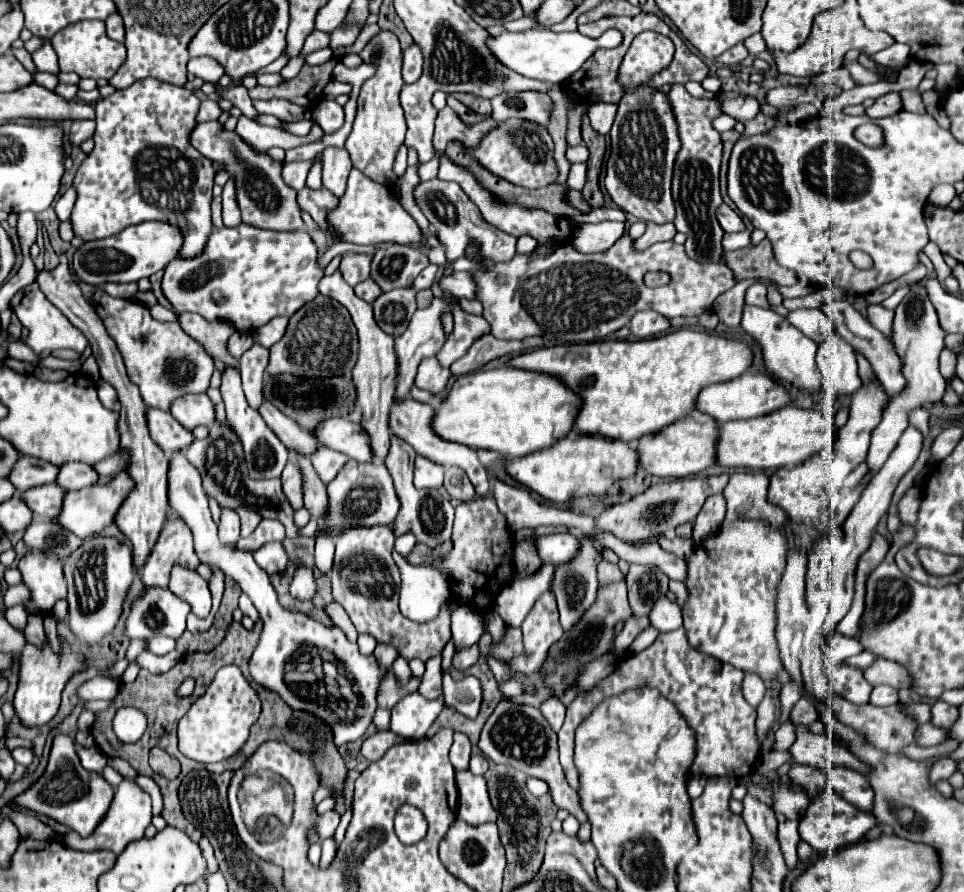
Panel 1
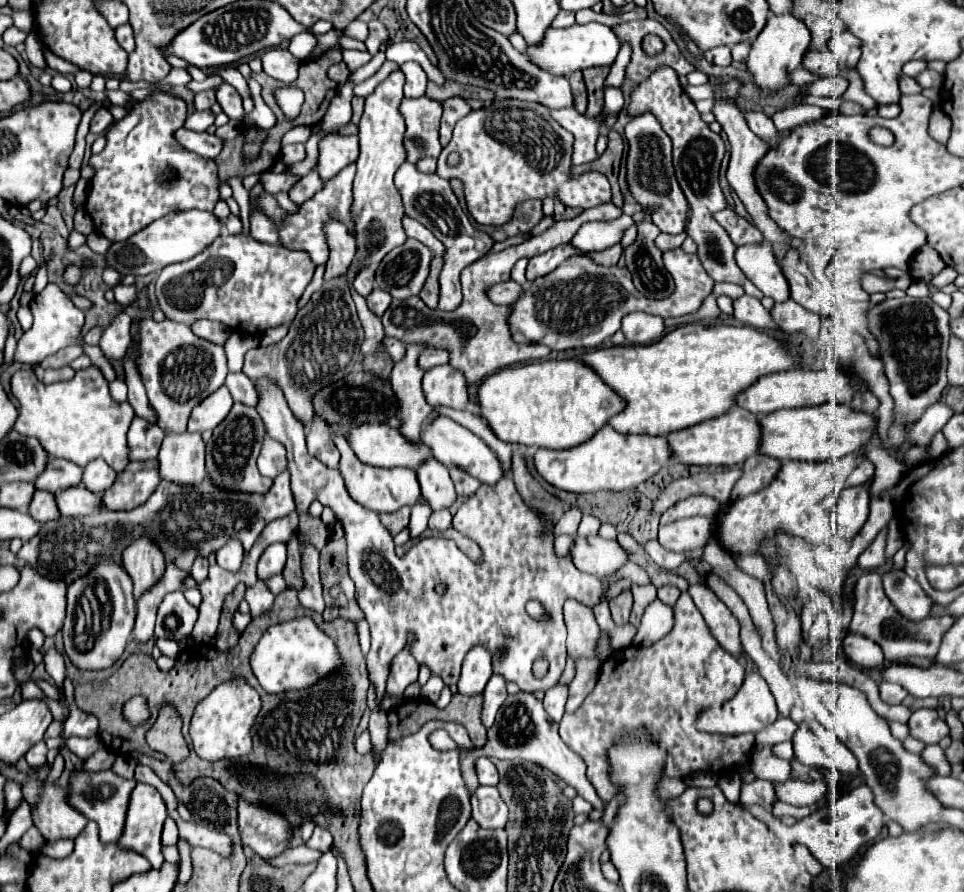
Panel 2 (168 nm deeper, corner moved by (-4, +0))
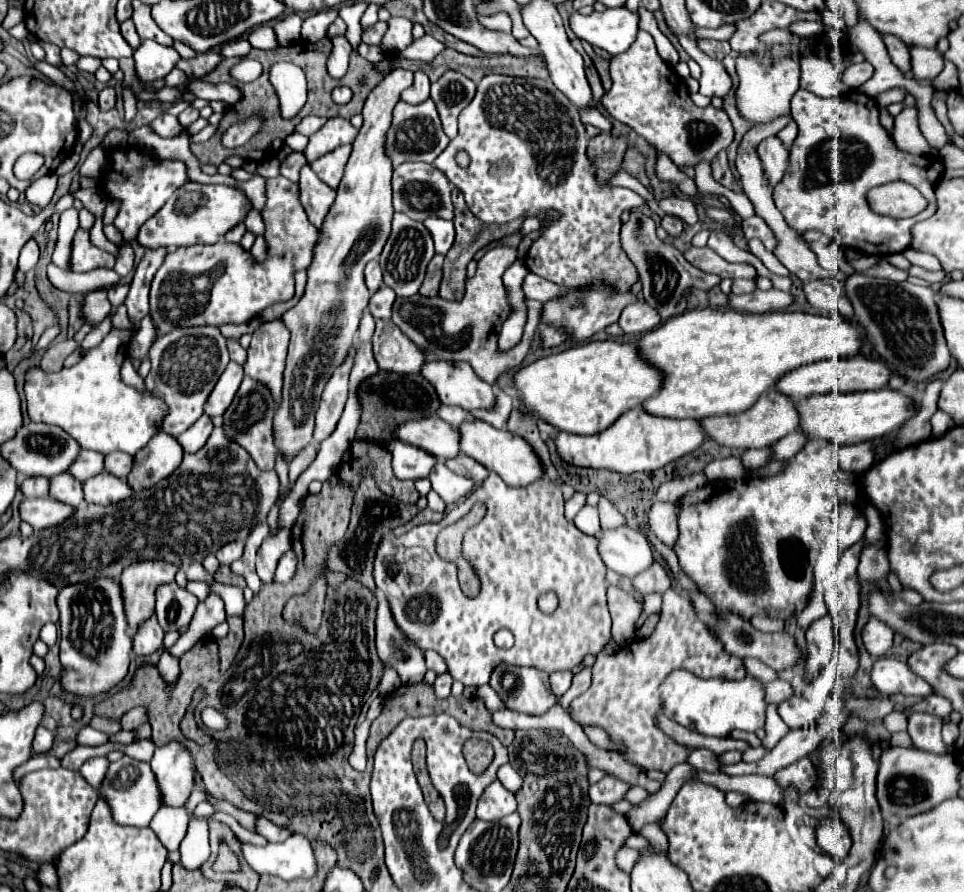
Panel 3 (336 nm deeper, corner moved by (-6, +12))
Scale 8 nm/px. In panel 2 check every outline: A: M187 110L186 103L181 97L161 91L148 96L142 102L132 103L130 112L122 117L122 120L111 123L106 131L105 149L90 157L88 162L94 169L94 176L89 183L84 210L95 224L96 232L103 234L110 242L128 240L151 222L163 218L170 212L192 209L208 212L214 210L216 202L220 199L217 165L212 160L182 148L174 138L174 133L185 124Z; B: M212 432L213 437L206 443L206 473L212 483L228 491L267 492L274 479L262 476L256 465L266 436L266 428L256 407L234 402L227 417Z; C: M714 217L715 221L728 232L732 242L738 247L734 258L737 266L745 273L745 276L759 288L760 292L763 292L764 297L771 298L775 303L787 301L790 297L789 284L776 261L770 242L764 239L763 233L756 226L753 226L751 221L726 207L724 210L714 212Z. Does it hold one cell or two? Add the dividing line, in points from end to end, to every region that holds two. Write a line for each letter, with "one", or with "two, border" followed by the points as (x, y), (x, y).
A: one
B: one
C: two, border (764, 239), (759, 244), (737, 246)

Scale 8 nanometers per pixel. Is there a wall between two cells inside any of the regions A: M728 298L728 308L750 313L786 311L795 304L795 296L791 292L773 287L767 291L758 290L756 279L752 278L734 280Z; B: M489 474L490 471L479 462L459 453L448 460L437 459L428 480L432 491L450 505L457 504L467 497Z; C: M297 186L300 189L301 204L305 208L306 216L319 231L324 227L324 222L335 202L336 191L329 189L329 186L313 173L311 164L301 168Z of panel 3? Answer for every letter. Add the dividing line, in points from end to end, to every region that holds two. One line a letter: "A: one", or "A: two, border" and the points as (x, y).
A: two, border (756, 288), (747, 294), (732, 294)
B: two, border (444, 461), (452, 471), (458, 475), (468, 477), (475, 485)
C: one

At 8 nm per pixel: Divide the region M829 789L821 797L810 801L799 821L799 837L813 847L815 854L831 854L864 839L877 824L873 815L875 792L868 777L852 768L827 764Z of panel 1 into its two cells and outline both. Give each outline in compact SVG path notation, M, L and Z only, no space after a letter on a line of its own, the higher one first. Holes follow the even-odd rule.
M827 764L826 772L832 790L843 797L849 804L873 814L875 792L868 777L852 768Z
M831 787L821 797L810 801L807 811L799 821L799 837L813 847L815 854L831 854L850 844L856 844L864 839L867 832L876 826L877 820L873 814L867 814L862 809L849 804Z

